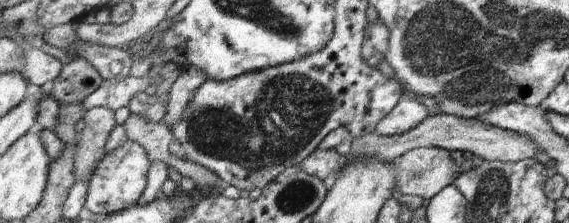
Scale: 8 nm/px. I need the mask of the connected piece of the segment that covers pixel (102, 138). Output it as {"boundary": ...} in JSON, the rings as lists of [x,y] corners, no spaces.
{"boundary":[[[96,107],[86,113],[78,151],[74,157],[76,163],[76,183],[84,183],[86,177],[98,167],[96,163],[106,155],[106,145],[110,141],[112,131],[116,129],[114,109]]]}

